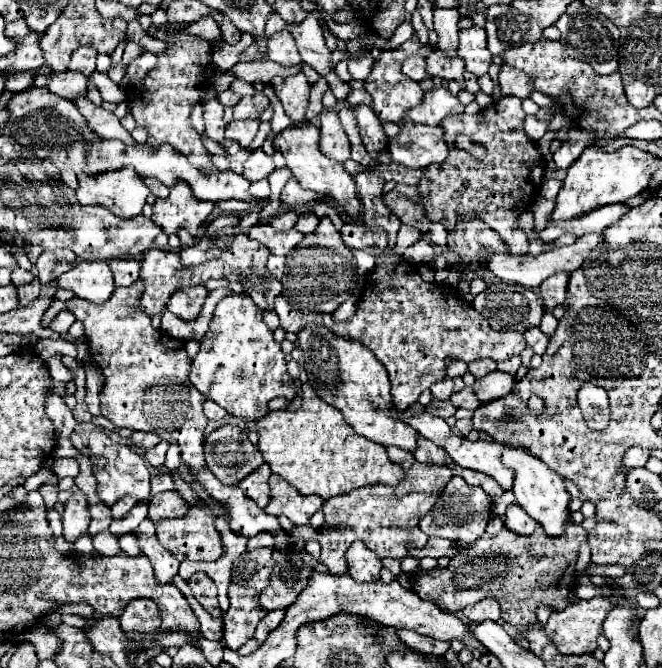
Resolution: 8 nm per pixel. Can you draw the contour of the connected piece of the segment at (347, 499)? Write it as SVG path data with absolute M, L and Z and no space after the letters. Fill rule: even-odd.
M389 448L389 458L393 458L395 464L399 464L405 470L405 480L411 482L411 490L405 494L395 494L393 488L389 486L365 486L351 490L349 494L329 498L323 504L323 514L325 516L339 516L337 526L327 526L323 524L317 530L317 540L321 544L321 556L319 562L329 568L331 574L343 576L347 574L347 564L345 564L345 554L347 548L359 538L365 542L365 546L373 552L381 552L381 558L393 558L393 560L403 560L409 552L409 548L423 548L427 544L427 536L419 528L421 516L425 516L439 492L445 488L445 484L451 480L453 472L447 466L431 466L431 464L421 464L413 458L411 452L405 452L401 448ZM363 506L363 508L361 508ZM367 506L375 506L373 510Z

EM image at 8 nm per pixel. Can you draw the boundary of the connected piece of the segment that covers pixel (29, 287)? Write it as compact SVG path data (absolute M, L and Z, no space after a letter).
M35 278L33 284L21 285L18 287L18 301L20 306L27 306L32 303L39 295L41 285L39 280Z

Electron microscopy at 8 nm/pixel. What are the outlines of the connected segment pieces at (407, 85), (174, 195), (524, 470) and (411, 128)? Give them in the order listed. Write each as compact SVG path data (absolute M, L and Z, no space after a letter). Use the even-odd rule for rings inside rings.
M413 34L411 40L407 40L405 44L401 44L399 48L393 50L381 50L381 58L373 62L373 68L369 72L369 76L363 80L365 90L371 94L373 98L373 110L377 114L379 120L389 120L389 122L397 122L403 118L407 108L413 108L421 102L423 98L423 90L419 88L417 82L409 82L409 78L403 78L401 74L401 62L405 62L405 58L409 54L431 54L433 48L431 44L421 44L417 34Z
M177 180L171 186L167 198L157 198L153 204L151 220L165 230L165 234L177 234L179 228L187 228L193 236L205 224L207 216L213 212L213 202L199 202L193 198L185 180Z
M503 446L503 466L513 470L515 480L513 480L513 494L517 504L531 516L535 518L549 536L559 536L563 534L563 522L569 518L569 492L563 486L563 478L555 474L551 468L547 468L537 456L529 454L525 448L519 446Z
M405 122L401 126L399 136L395 140L391 140L387 144L387 148L389 148L391 156L397 158L397 162L401 162L407 168L427 168L429 164L443 162L449 154L449 144L445 142L445 136L439 126L423 126L423 124L415 124L415 122Z

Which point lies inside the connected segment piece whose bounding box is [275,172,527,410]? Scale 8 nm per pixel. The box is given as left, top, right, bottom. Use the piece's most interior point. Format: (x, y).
(412, 326)

